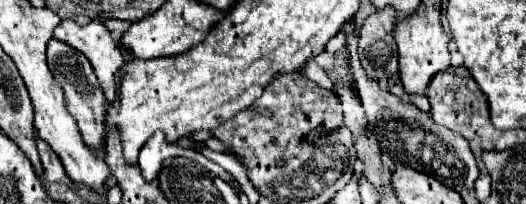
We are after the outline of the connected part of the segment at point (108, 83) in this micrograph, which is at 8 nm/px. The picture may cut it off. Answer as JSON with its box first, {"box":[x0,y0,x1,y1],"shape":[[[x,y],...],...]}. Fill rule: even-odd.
{"box":[54,18,124,102],"shape":[[[64,18],[54,30],[54,38],[80,50],[92,62],[98,82],[104,88],[108,102],[112,102],[116,94],[114,76],[124,66],[124,56],[120,54],[118,42],[110,36],[108,28],[98,20],[78,26],[74,20]]]}

